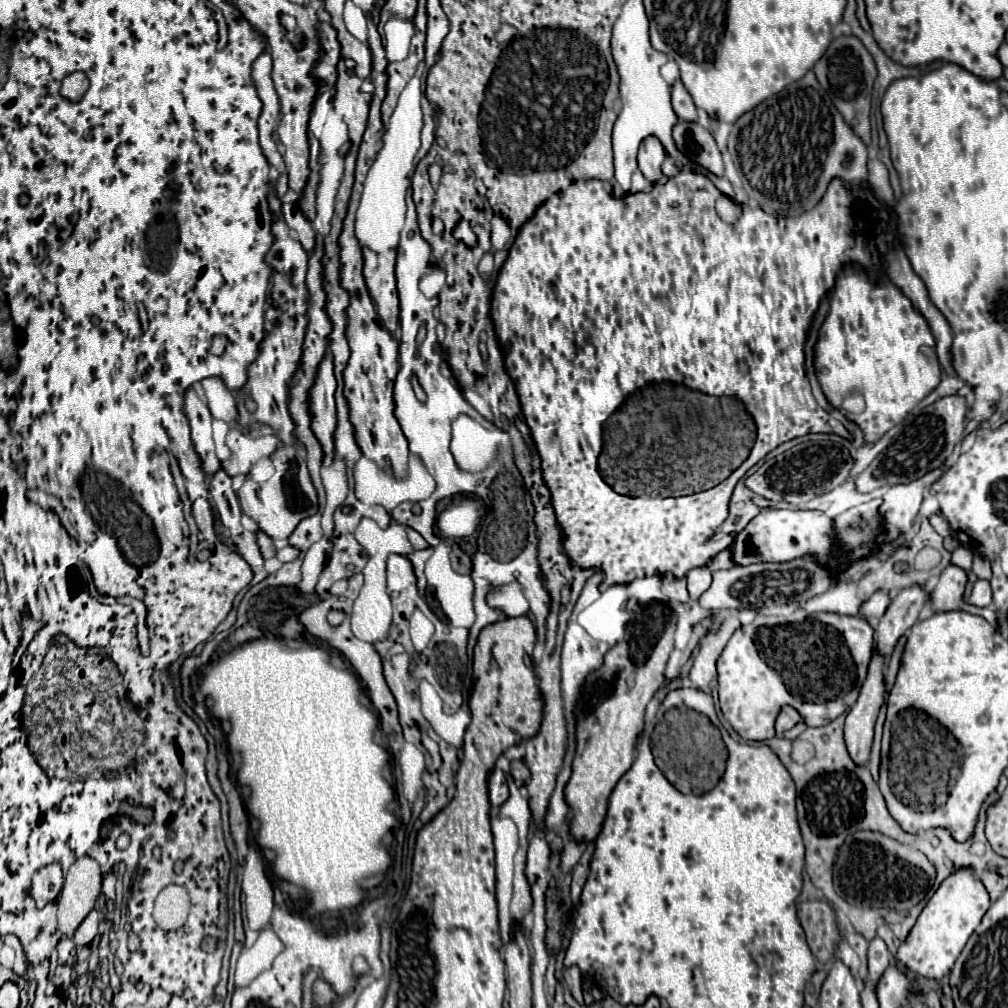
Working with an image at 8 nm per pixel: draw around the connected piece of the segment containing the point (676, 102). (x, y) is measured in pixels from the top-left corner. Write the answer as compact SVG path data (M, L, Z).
M675 80L673 88L671 88L671 102L673 102L673 110L679 120L697 122L697 110L695 110L693 98L689 96L689 92L685 90L681 80Z

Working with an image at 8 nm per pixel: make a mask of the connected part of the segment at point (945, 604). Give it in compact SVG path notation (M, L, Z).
M949 564L939 578L939 584L931 592L931 604L935 612L945 612L945 610L965 610L969 614L983 616L989 624L999 628L997 612L991 608L977 608L971 604L965 604L963 600L963 590L967 584L967 572L955 564Z

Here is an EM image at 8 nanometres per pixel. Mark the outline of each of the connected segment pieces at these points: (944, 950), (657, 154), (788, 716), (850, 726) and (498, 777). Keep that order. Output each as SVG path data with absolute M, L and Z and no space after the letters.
M965 866L957 868L939 884L935 894L921 910L917 922L909 930L905 942L899 946L899 956L907 970L925 978L945 978L989 906L989 892L983 882L975 878L973 870Z
M647 136L639 146L637 162L639 162L639 170L643 172L643 176L649 182L659 182L665 178L661 174L663 160L665 160L665 150L663 150L661 142L655 136Z
M785 706L777 718L777 724L775 724L775 730L777 730L777 736L781 736L785 730L791 730L797 722L801 722L801 716L795 708L791 706Z
M873 650L873 658L869 662L869 674L867 680L859 692L859 698L855 706L847 714L845 722L845 744L847 750L857 764L867 764L871 742L873 742L873 726L877 720L877 714L885 702L885 680L883 680L883 666L885 658Z
M493 768L489 774L489 802L491 806L501 806L509 798L509 790L505 784L505 774L499 768Z

